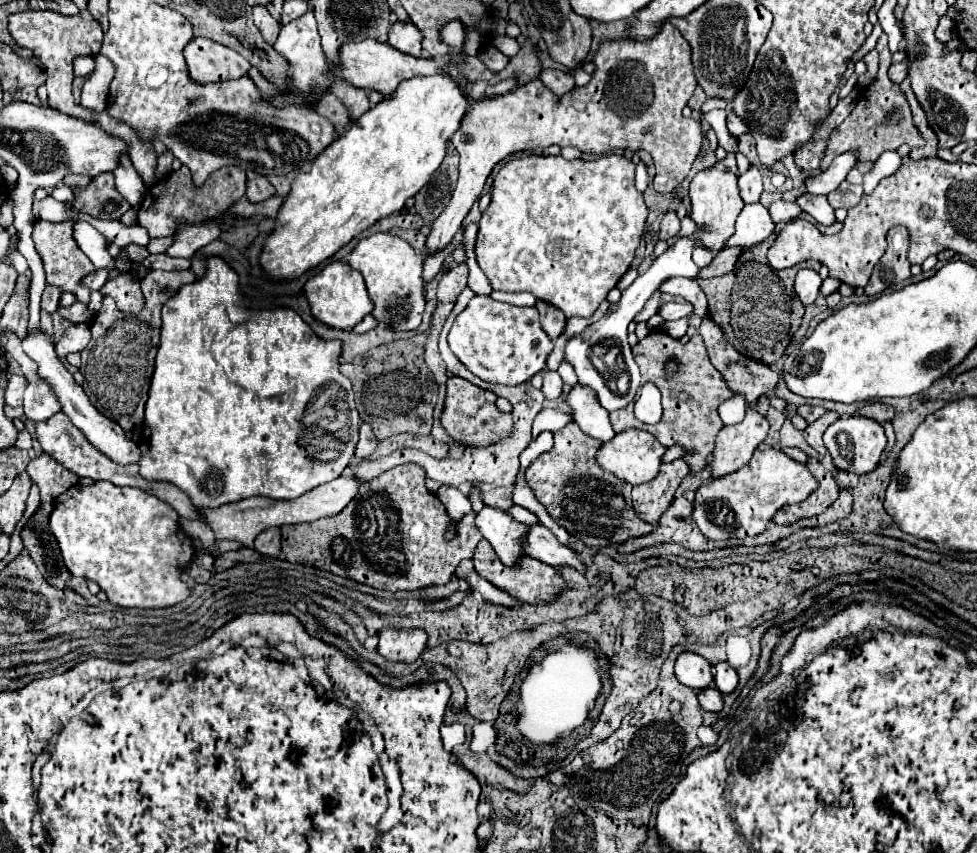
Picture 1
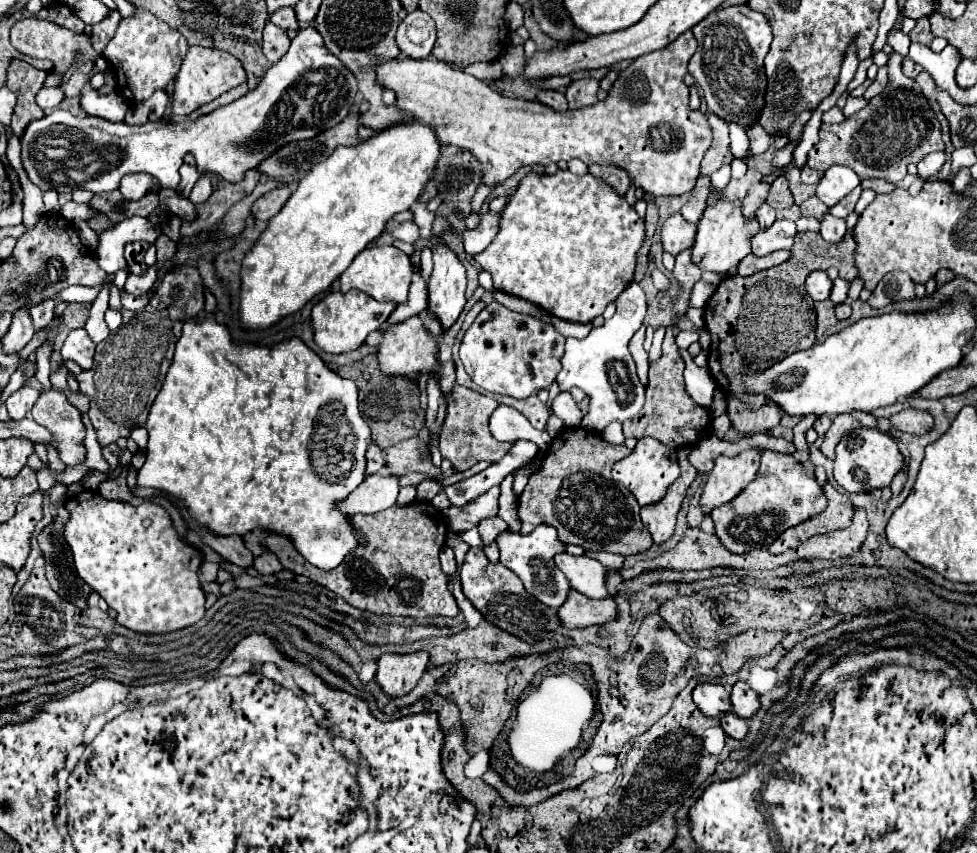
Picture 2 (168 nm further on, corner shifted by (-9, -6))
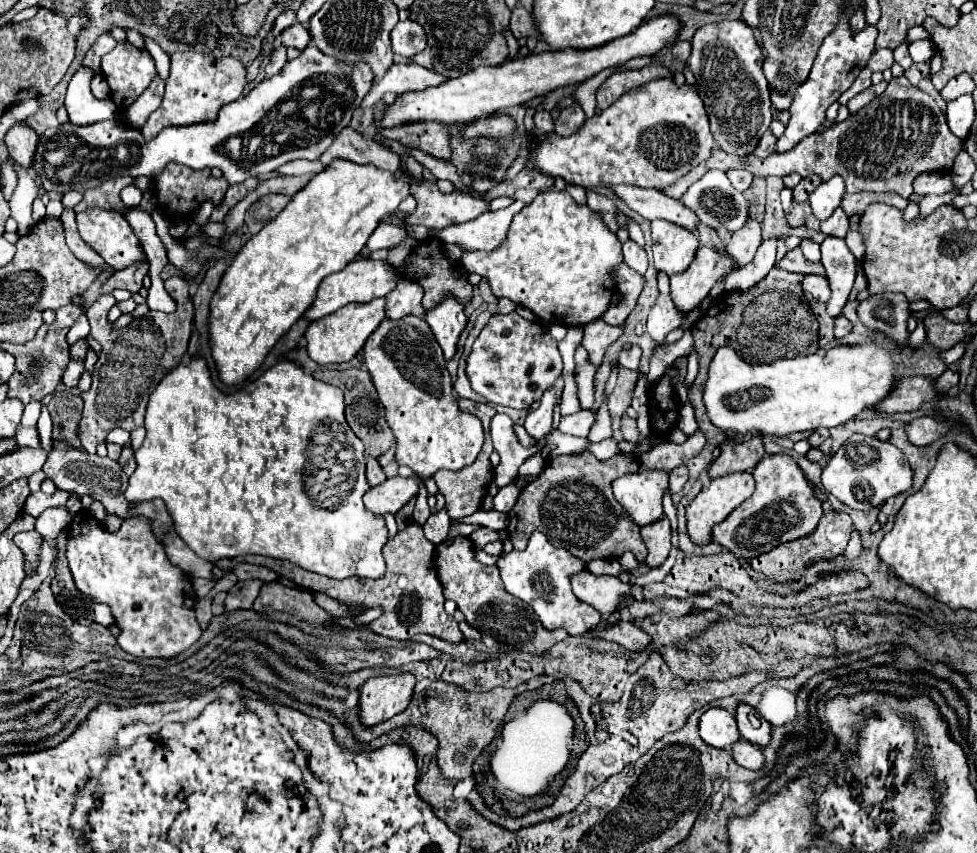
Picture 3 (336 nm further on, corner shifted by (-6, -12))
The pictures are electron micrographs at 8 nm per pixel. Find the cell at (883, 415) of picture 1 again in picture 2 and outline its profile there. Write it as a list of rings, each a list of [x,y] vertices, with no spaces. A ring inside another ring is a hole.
[[[906,409],[890,417],[890,425],[912,435],[924,435],[934,427],[934,419],[926,411],[916,411],[916,409]]]

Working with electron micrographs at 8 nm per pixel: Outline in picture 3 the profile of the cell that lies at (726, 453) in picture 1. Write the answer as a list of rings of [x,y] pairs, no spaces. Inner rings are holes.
[[[747,471],[715,477],[707,487],[703,487],[701,493],[687,507],[687,529],[689,529],[689,535],[691,535],[693,543],[699,543],[699,545],[709,543],[713,525],[721,523],[733,509],[737,509],[753,493],[753,489],[755,489],[755,479]]]

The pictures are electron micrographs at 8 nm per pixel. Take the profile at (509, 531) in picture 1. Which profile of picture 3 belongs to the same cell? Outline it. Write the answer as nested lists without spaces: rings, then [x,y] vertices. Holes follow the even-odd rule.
[[[535,531],[525,551],[513,549],[509,553],[501,553],[497,567],[501,571],[505,589],[517,599],[529,603],[547,629],[565,629],[569,635],[581,635],[603,621],[601,613],[579,601],[571,591],[569,575],[579,573],[583,569],[583,563],[567,553],[567,549],[553,547],[543,533]]]

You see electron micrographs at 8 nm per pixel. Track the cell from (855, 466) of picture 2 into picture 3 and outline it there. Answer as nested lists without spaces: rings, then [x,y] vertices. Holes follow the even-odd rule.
[[[853,435],[837,449],[837,453],[833,453],[831,461],[823,469],[821,483],[841,503],[863,511],[907,491],[911,487],[911,475],[913,471],[907,463],[907,457],[895,445],[869,435]]]

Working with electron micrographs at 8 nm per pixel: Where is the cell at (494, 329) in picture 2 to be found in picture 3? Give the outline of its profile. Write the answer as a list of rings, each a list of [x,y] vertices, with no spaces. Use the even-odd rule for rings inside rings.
[[[515,311],[509,315],[491,315],[467,357],[467,377],[473,391],[491,403],[513,409],[529,409],[529,405],[541,399],[543,391],[553,385],[561,371],[563,361],[557,341],[547,333],[547,329],[523,319]]]

